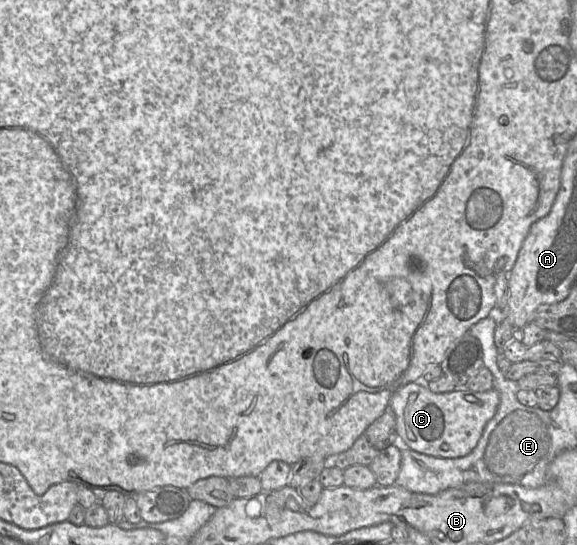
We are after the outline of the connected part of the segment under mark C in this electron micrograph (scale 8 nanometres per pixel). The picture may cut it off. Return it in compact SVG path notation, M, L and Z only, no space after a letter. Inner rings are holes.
M416 381L398 388L389 406L396 416L399 441L410 449L441 458L464 457L477 446L486 424L495 415L500 395L494 388L485 392L473 392L457 388L452 392L433 393L424 382Z

